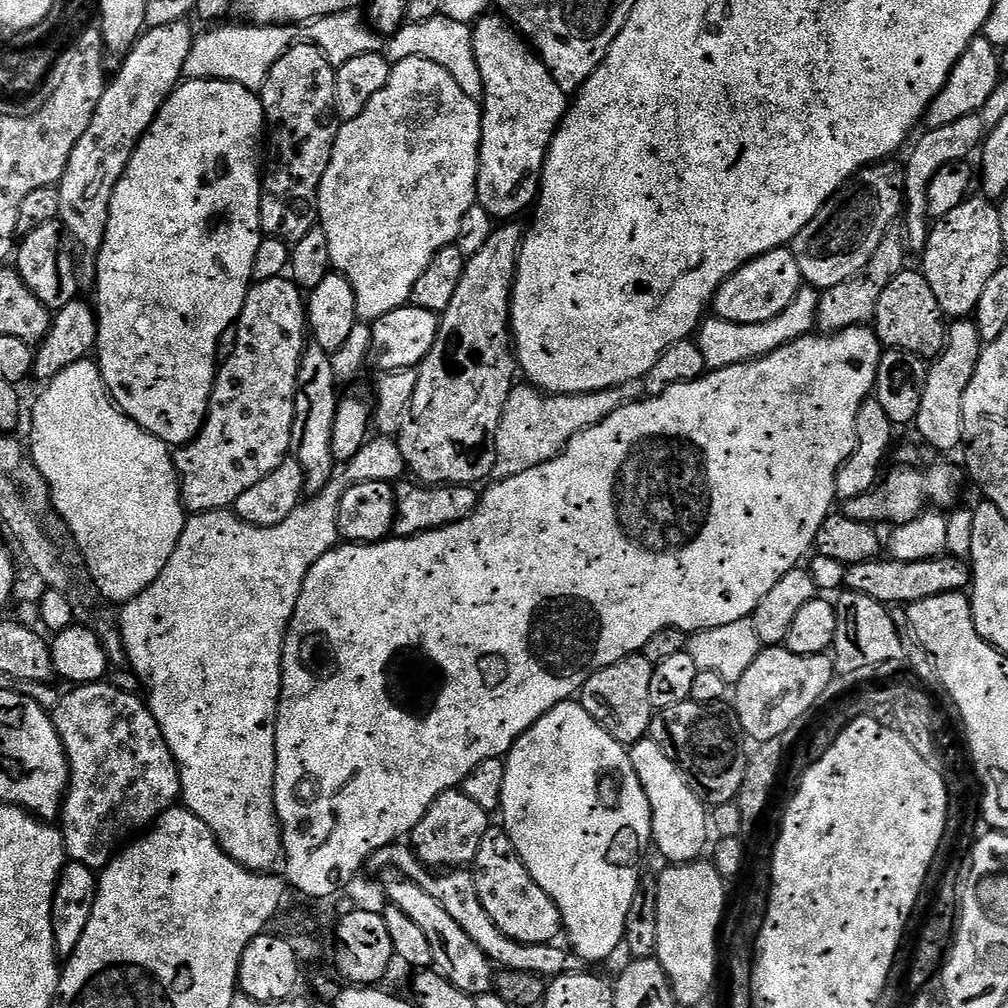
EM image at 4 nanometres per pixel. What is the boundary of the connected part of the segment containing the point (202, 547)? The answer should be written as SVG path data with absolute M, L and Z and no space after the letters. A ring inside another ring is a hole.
M376 434L365 440L362 450L354 454L354 458L337 463L332 470L332 476L328 480L324 491L312 494L301 502L296 509L282 522L274 526L254 526L247 524L242 518L238 518L235 511L221 510L219 512L198 512L189 515L184 529L179 529L174 554L166 562L164 569L154 578L154 582L146 590L142 590L133 600L123 605L118 612L120 625L120 637L124 643L124 655L127 663L132 663L138 679L144 683L143 695L146 703L162 734L166 738L166 746L170 746L172 757L176 759L176 765L180 771L180 791L182 793L183 807L193 812L214 834L214 838L222 846L222 850L234 862L238 862L243 868L249 868L252 872L264 872L272 863L279 861L282 856L282 841L280 839L280 819L276 816L276 803L274 802L274 778L276 777L276 702L280 699L280 663L284 653L284 635L288 633L288 623L292 621L292 615L296 609L296 603L300 597L300 591L304 585L306 574L322 554L337 547L341 543L340 532L336 529L338 518L338 506L342 500L342 494L355 484L362 482L386 482L392 484L405 479L408 467L402 458L402 450L396 445L391 435Z

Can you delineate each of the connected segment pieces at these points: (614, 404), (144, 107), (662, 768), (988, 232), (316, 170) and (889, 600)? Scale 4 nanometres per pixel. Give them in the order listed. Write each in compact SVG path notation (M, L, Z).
M630 380L617 385L616 388L576 393L573 396L557 396L541 392L540 389L531 386L523 387L513 387L512 393L506 398L506 406L502 410L502 422L498 426L496 435L496 465L492 471L492 476L496 480L505 480L514 474L522 474L522 470L530 470L542 462L553 460L559 452L564 450L564 447L570 442L570 438L577 436L582 429L602 422L602 418L614 414L614 410L627 404L633 404L634 401L645 395L643 380Z
M182 19L167 24L166 26L145 27L144 33L134 42L127 56L119 61L120 69L116 77L107 81L102 98L94 110L94 118L90 118L90 126L86 126L86 134L78 138L78 144L74 146L74 152L70 154L70 162L62 174L59 182L58 206L60 207L59 223L63 231L72 235L74 243L80 247L80 260L88 266L95 265L96 255L104 241L104 231L108 225L108 211L112 195L116 189L116 183L122 178L126 166L130 162L132 152L140 139L144 137L156 113L159 112L164 101L168 99L173 88L181 83L184 76L186 58L192 49L194 31L188 25L187 19Z
M651 738L637 741L628 748L628 757L634 766L634 774L638 774L638 782L646 790L646 798L652 811L651 843L672 864L690 864L701 859L704 843L708 840L708 812L703 800L690 790L686 778L674 766L670 758L666 758L666 750L658 746Z
M969 195L968 199L954 206L950 214L939 217L931 225L928 241L922 253L924 277L926 282L930 282L930 290L934 290L934 298L938 298L938 306L948 318L968 318L975 313L978 298L982 298L982 290L986 290L986 282L994 278L1005 259L1006 246L1002 242L1002 218L999 207L991 199L980 196Z
M311 42L304 44L293 43L285 48L282 55L273 62L268 76L264 80L263 86L259 90L260 103L264 105L264 119L266 121L266 152L268 148L268 168L263 169L262 183L260 185L260 231L265 237L273 240L282 240L285 242L295 242L305 236L310 229L317 227L318 209L316 200L320 197L320 183L326 174L326 166L330 166L332 157L332 147L336 141L338 131L338 117L336 115L336 103L334 102L334 82L336 81L336 68L329 62L328 57Z
M953 556L924 559L914 562L877 558L849 564L844 569L844 588L850 592L866 594L885 606L907 605L922 598L934 597L942 592L963 591L970 582L970 568L963 560Z

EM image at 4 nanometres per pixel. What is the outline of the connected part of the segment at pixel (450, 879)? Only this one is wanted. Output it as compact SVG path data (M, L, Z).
M404 842L389 844L387 848L373 852L370 864L376 868L392 867L392 870L405 880L412 880L418 886L422 886L422 890L426 890L426 894L430 894L430 898L434 898L434 902L438 902L438 906L442 906L442 910L446 910L446 914L450 914L450 918L454 918L454 922L458 922L458 926L466 930L468 937L478 945L478 950L482 950L482 954L486 954L486 958L492 961L497 969L526 970L528 974L538 974L545 978L563 976L565 972L585 971L585 960L567 947L555 948L557 945L552 942L523 944L514 942L514 938L506 938L506 934L502 934L502 930L498 930L498 926L490 922L486 906L482 906L482 901L478 898L474 878L467 867L437 872L429 870Z

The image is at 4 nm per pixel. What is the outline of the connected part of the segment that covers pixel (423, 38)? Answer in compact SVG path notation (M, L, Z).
M438 15L426 22L413 24L406 22L396 33L386 40L386 55L392 64L402 62L406 58L426 58L430 62L438 62L458 86L462 86L465 94L470 98L483 101L484 83L482 70L478 70L478 58L472 49L472 28L462 22L454 22L454 18Z

